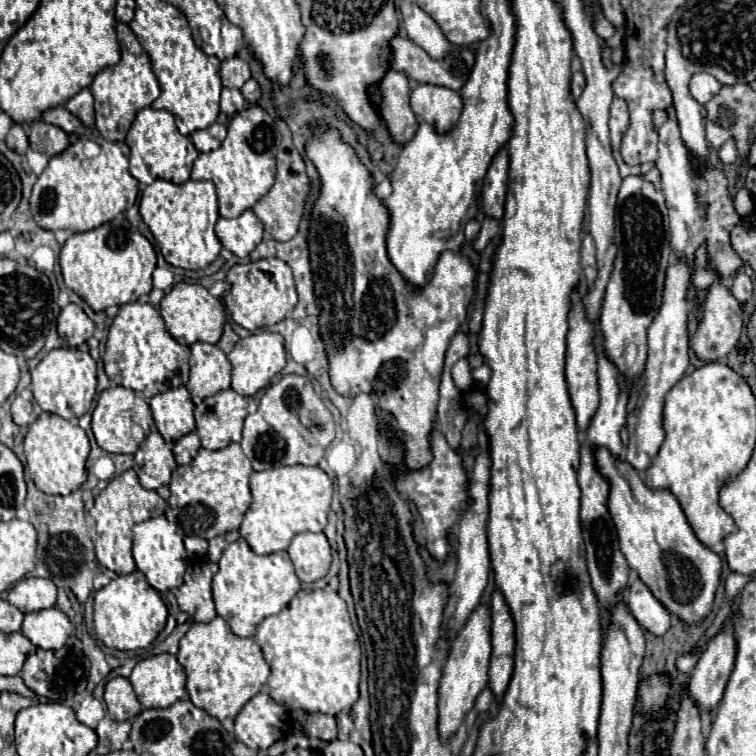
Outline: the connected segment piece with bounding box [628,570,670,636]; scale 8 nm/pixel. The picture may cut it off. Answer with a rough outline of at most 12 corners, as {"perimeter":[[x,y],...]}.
{"perimeter":[[630,572],[628,608],[656,636],[670,628],[668,608]]}

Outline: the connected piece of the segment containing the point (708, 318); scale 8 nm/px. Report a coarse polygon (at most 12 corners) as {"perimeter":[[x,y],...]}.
{"perimeter":[[720,282],[704,302],[692,350],[716,362],[736,346],[742,304]]}

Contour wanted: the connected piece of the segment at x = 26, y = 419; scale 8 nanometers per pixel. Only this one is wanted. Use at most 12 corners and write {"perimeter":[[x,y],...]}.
{"perimeter":[[28,388],[12,402],[12,418],[22,428],[40,416],[42,408]]}

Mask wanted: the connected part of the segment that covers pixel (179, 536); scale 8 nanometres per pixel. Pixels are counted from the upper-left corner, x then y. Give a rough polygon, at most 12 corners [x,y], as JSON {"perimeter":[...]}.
{"perimeter":[[166,516],[134,526],[134,560],[168,592],[186,571],[184,532]]}

